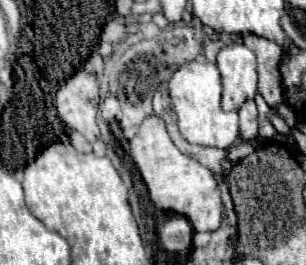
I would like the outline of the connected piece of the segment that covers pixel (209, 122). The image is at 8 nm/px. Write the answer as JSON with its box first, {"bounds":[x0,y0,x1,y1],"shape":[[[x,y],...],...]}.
{"bounds":[169,61,239,149],"shape":[[[191,61],[175,71],[169,85],[169,95],[177,113],[179,133],[195,145],[229,149],[239,139],[239,113],[221,109],[221,75],[211,61]]]}

